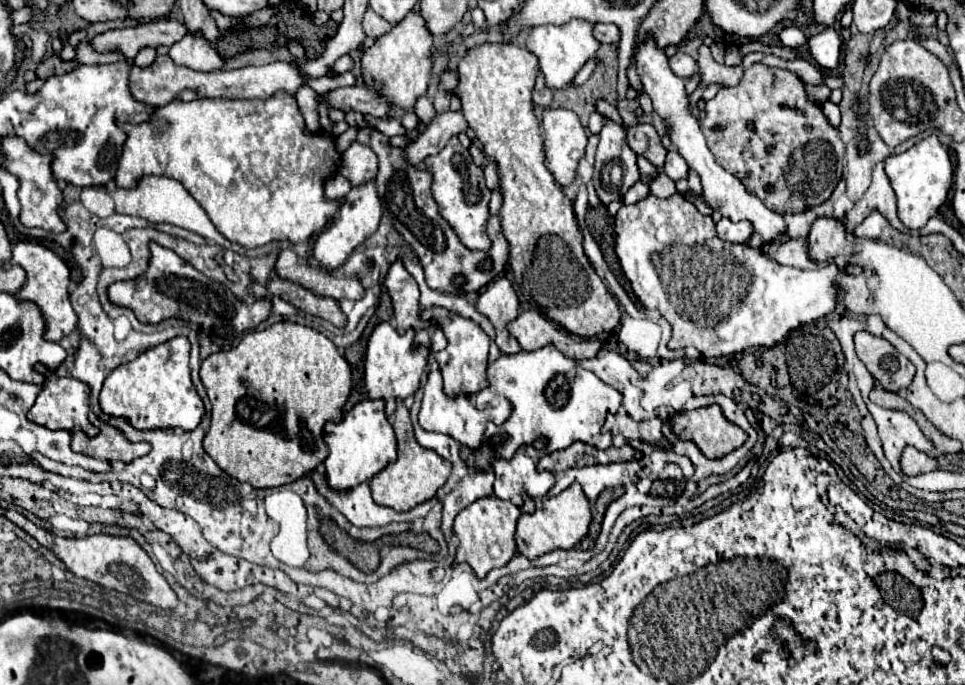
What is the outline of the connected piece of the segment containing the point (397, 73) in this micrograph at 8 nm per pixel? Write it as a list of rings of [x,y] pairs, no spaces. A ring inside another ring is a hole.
[[[414,10],[398,22],[388,34],[380,36],[372,48],[368,48],[362,56],[362,78],[364,82],[372,82],[376,90],[384,90],[388,94],[390,108],[412,110],[418,96],[424,96],[430,82],[432,72],[432,36],[424,26],[424,18]]]

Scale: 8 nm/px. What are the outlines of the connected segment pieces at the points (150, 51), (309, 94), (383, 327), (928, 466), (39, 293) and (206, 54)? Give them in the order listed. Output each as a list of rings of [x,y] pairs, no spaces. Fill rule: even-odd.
[[[142,48],[138,56],[134,58],[134,64],[140,68],[148,68],[156,60],[156,50],[154,48]]]
[[[304,84],[298,92],[296,92],[296,102],[298,102],[298,106],[300,106],[300,112],[302,112],[302,116],[304,116],[304,120],[306,120],[306,128],[312,132],[312,134],[316,134],[316,132],[320,132],[320,126],[318,126],[318,102],[316,102],[316,92],[308,86],[308,84]]]
[[[382,322],[376,326],[368,340],[366,350],[366,364],[364,364],[364,386],[368,390],[368,396],[372,400],[384,400],[386,402],[386,414],[390,416],[396,410],[396,400],[406,400],[420,387],[420,376],[424,372],[428,362],[428,348],[416,348],[412,350],[412,330],[404,336],[396,332],[396,328],[390,322]]]
[[[908,446],[904,452],[902,452],[902,472],[906,476],[918,476],[918,474],[924,474],[924,472],[932,472],[938,468],[938,462],[936,458]]]
[[[18,242],[12,248],[12,258],[4,264],[4,268],[12,265],[20,264],[26,270],[26,284],[22,286],[22,290],[16,294],[16,298],[22,300],[30,300],[34,304],[38,304],[44,324],[46,324],[46,332],[44,338],[52,340],[52,342],[60,342],[64,336],[72,334],[78,322],[76,312],[70,306],[70,298],[68,298],[68,282],[70,282],[70,270],[64,264],[64,260],[60,260],[52,250],[48,250],[42,244],[36,242]]]
[[[186,34],[180,42],[176,42],[170,48],[170,58],[176,64],[188,66],[192,70],[200,70],[200,72],[212,72],[224,66],[224,58],[218,56],[218,52],[204,40],[204,38],[196,38],[192,34]]]

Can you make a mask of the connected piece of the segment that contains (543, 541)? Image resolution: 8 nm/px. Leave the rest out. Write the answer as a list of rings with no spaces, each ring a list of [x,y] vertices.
[[[572,484],[558,496],[544,498],[542,506],[534,514],[522,514],[518,518],[518,526],[514,534],[518,552],[528,560],[534,560],[552,550],[570,550],[588,534],[590,520],[592,520],[592,510],[588,498],[584,496],[580,484]]]

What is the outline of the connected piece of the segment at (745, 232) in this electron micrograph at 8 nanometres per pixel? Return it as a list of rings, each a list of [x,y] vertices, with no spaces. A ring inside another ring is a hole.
[[[722,218],[716,224],[718,236],[726,242],[734,242],[734,244],[744,244],[750,236],[752,236],[752,224],[748,220],[742,222],[730,222],[728,218]]]

